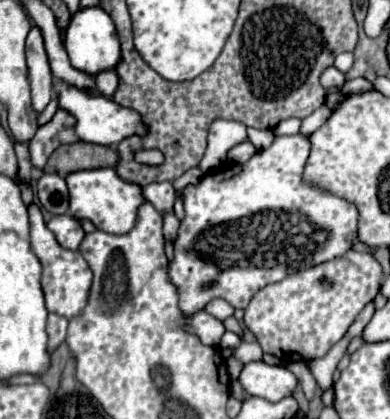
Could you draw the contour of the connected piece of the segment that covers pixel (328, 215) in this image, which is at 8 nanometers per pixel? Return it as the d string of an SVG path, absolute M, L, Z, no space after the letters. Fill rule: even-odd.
M276 136L270 148L256 152L248 162L224 162L216 170L204 174L196 186L190 184L184 188L184 218L174 240L174 260L168 262L168 278L176 286L180 298L178 306L184 316L192 316L204 310L206 304L214 298L224 298L234 308L246 308L250 298L266 284L280 282L292 272L336 258L330 256L332 252L342 256L352 246L352 242L356 240L358 222L356 206L304 184L302 170L306 158L308 136ZM316 206L322 208L322 224L318 224L318 212L314 210Z

